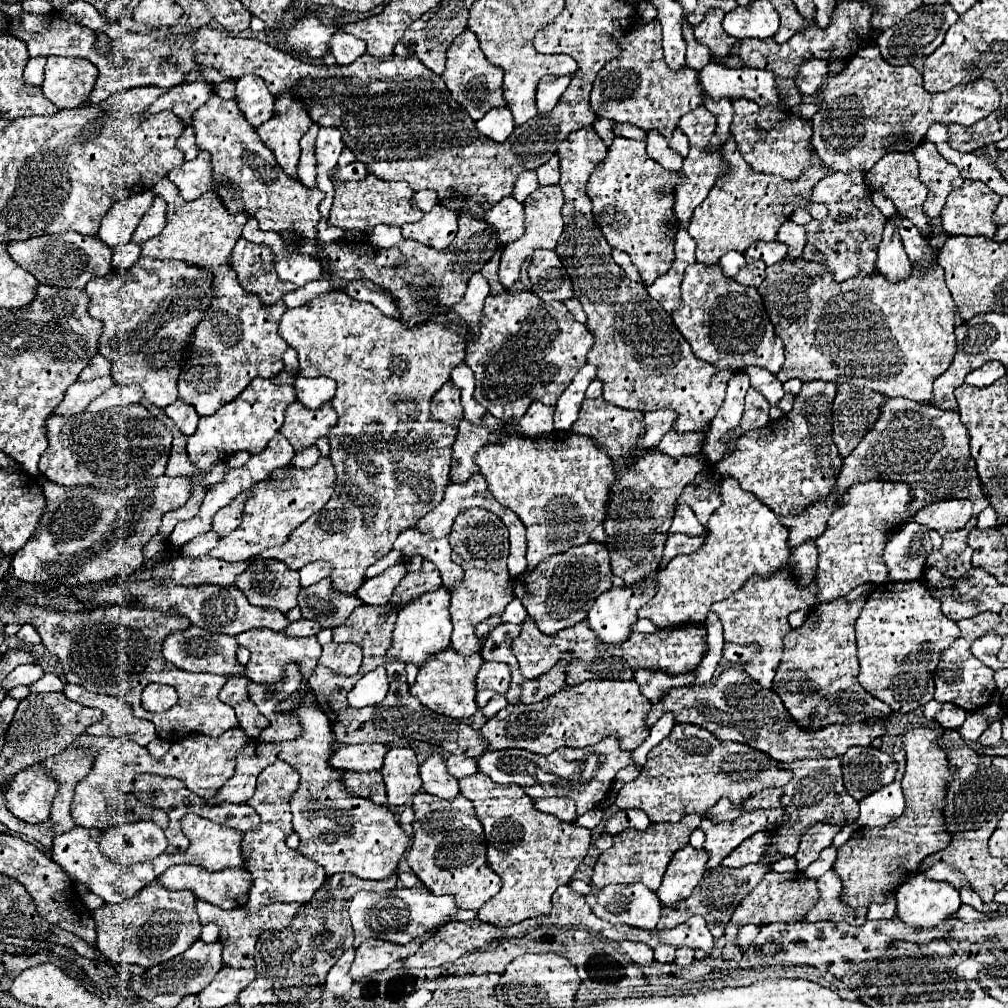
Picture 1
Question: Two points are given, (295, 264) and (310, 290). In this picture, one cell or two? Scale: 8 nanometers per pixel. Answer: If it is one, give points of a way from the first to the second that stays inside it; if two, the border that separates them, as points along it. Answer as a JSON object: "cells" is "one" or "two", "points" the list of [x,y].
{"cells":"two","points":[[297,288],[303,287],[307,282],[317,281],[323,276],[322,261]]}

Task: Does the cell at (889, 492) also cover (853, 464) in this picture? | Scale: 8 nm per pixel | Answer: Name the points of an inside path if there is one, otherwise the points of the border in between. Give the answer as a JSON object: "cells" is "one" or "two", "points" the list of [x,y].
{"cells":"two","points":[[851,487],[854,486],[857,482],[870,482],[873,480],[891,481],[894,483],[902,482],[908,485]]}

